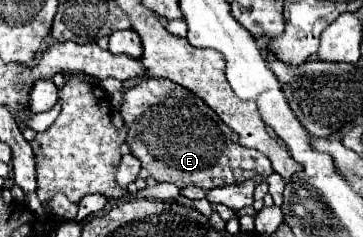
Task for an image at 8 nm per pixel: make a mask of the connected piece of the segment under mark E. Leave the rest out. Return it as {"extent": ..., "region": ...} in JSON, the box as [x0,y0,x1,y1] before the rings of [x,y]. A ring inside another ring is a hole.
{"extent":[119,78,273,190],"region":[[[143,78],[135,88],[123,90],[123,94],[125,94],[125,100],[119,112],[129,128],[127,144],[131,148],[131,154],[141,160],[143,168],[147,168],[157,182],[171,182],[177,188],[197,184],[205,190],[211,190],[219,184],[221,186],[243,184],[245,180],[251,180],[257,174],[265,174],[265,178],[273,174],[269,160],[261,152],[243,148],[237,142],[239,136],[225,122],[221,122],[221,118],[199,96],[185,90],[183,86],[171,80],[163,80],[163,78]]]}

